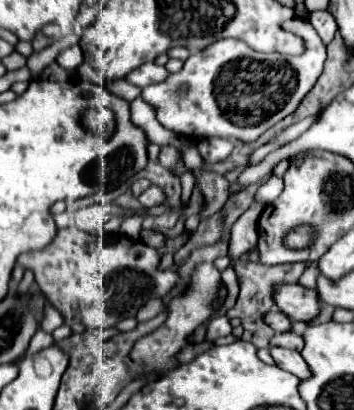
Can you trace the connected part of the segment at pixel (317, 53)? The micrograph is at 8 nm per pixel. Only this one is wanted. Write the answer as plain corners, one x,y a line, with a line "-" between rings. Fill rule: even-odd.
292,18
286,22
286,30
304,40
304,54
262,54
242,44
242,40
218,40
218,44
210,44
206,52
192,54
180,72
170,74
162,82
144,86
142,98
156,106
158,122
164,128
190,140
202,136
254,142
298,108
300,100
318,80
326,60
326,44
310,22
-
180,84
190,84
184,96
176,94

